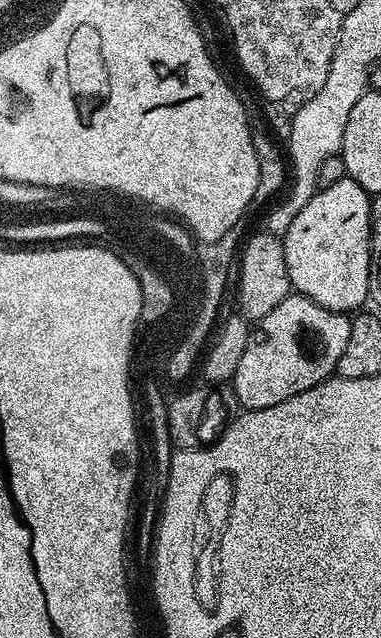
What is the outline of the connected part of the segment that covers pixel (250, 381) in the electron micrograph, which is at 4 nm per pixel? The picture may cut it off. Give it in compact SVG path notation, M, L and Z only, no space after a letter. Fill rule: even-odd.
M290 294L270 314L266 314L255 325L251 333L246 354L242 354L242 362L238 362L238 370L232 375L230 387L236 391L236 400L244 410L278 406L278 402L286 402L286 398L294 398L294 394L302 394L302 390L310 390L310 386L318 386L336 372L338 358L342 358L342 350L346 350L346 342L350 339L351 319L343 312L326 310L318 306L310 298L299 294Z

